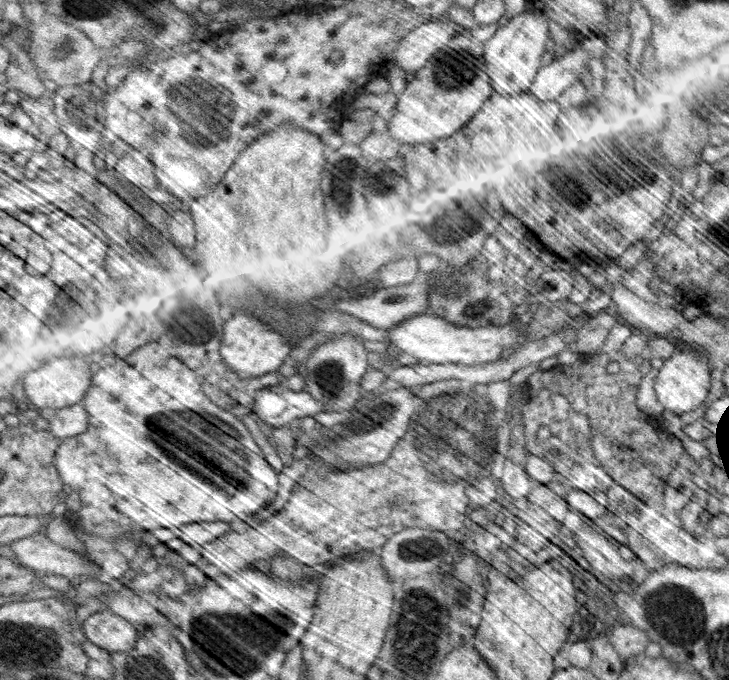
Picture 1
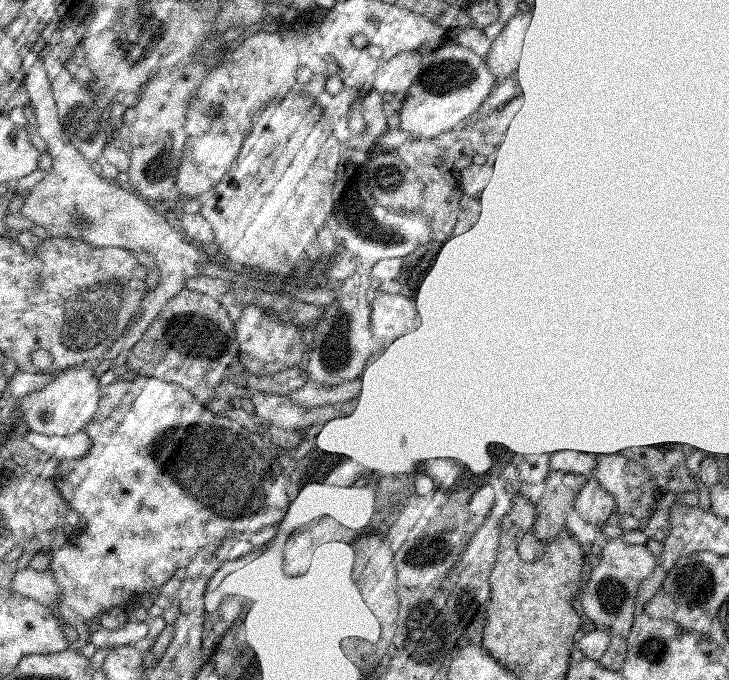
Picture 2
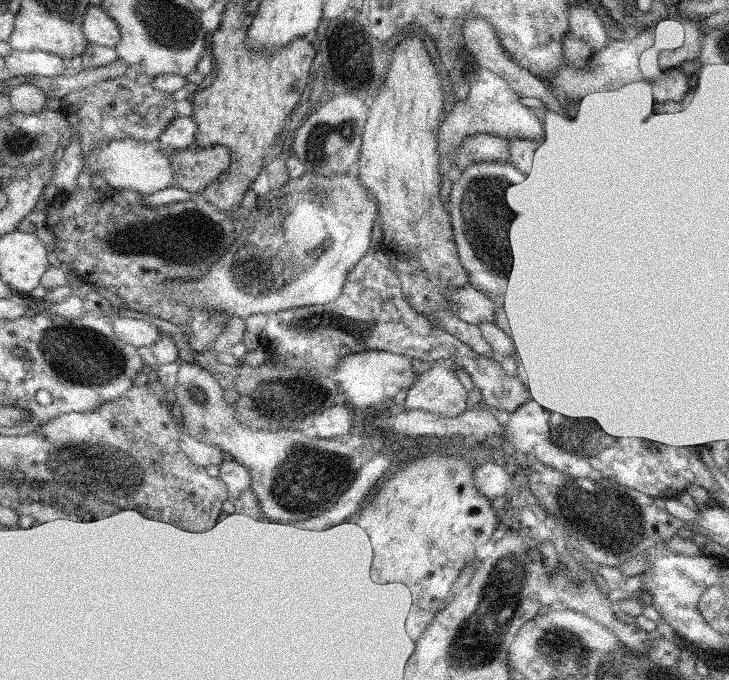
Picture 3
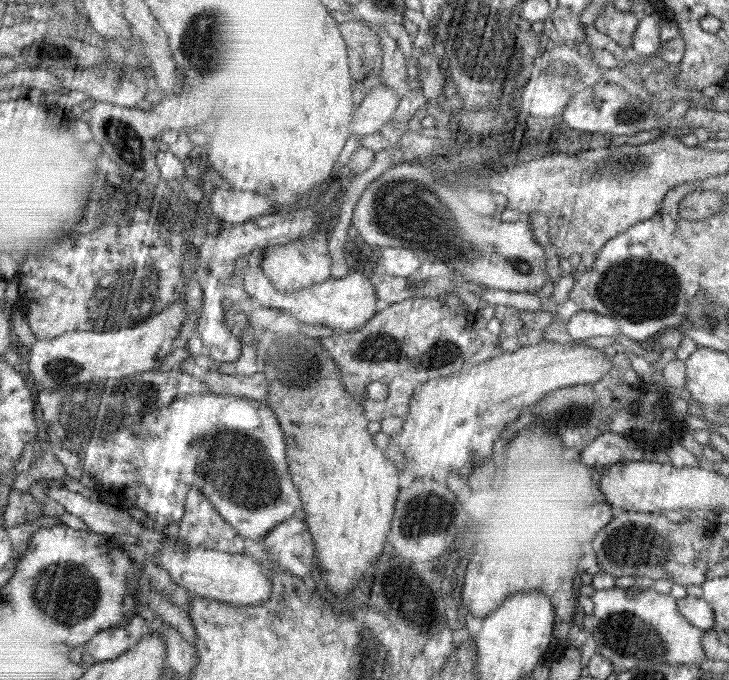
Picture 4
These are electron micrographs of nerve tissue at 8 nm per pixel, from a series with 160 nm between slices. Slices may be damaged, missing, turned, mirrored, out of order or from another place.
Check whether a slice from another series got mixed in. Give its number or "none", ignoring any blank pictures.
none

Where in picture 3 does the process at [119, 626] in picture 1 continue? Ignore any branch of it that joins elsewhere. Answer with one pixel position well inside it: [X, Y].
[667, 85]

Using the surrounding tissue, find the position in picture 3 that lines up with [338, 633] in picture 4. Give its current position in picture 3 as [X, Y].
[417, 33]

